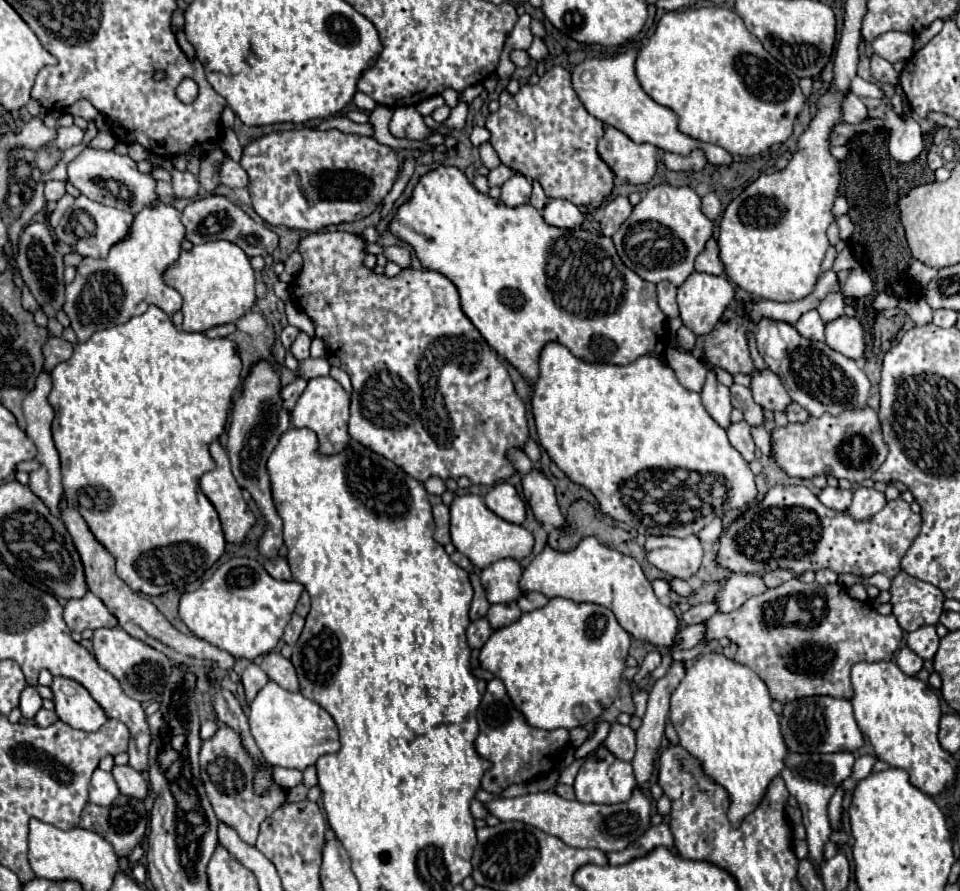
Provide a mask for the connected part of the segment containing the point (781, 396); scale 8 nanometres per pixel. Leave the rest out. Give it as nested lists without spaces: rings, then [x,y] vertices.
[[[756,370],[756,374],[752,376],[752,394],[754,394],[754,400],[764,410],[772,410],[772,412],[786,412],[786,408],[792,402],[784,384],[772,370],[766,370],[766,372]]]

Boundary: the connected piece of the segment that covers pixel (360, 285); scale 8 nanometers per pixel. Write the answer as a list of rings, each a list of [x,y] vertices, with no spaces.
[[[312,232],[306,238],[300,240],[298,252],[304,258],[304,266],[298,274],[298,278],[292,284],[292,296],[296,306],[306,312],[306,316],[314,322],[316,328],[316,338],[324,340],[328,344],[328,352],[332,356],[338,356],[342,362],[342,370],[350,376],[352,380],[352,406],[350,406],[350,422],[348,422],[348,434],[350,438],[358,440],[362,446],[370,448],[372,452],[388,458],[394,462],[398,468],[402,468],[406,474],[412,478],[424,482],[428,476],[440,476],[442,480],[454,478],[458,480],[460,476],[470,478],[474,484],[496,484],[514,474],[512,464],[506,460],[506,450],[510,446],[524,446],[528,440],[528,426],[526,426],[526,410],[524,402],[518,398],[514,392],[512,380],[508,376],[508,370],[502,362],[498,362],[498,354],[486,344],[486,340],[480,336],[480,332],[474,328],[474,324],[466,318],[466,314],[460,308],[460,298],[456,286],[442,276],[440,272],[430,272],[430,270],[414,270],[414,268],[404,268],[398,276],[388,278],[384,274],[376,274],[374,270],[364,266],[366,258],[366,240],[360,234],[350,234],[350,232]]]

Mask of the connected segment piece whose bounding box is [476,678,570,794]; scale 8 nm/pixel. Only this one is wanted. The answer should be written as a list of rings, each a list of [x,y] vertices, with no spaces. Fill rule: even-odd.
[[[494,678],[488,682],[486,694],[482,696],[478,708],[478,724],[480,734],[476,738],[476,750],[482,758],[492,762],[492,768],[482,778],[482,788],[492,794],[500,794],[504,788],[528,782],[536,776],[544,776],[554,768],[554,762],[564,746],[570,744],[570,732],[566,728],[556,730],[540,730],[526,722],[524,714],[512,704],[504,682]]]

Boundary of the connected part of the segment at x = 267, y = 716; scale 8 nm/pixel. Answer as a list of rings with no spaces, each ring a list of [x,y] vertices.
[[[268,682],[254,702],[250,704],[250,730],[262,750],[264,758],[272,766],[306,770],[314,766],[324,754],[336,754],[340,750],[338,730],[332,716],[322,710],[316,702],[304,698],[300,692],[288,692],[276,682]]]

